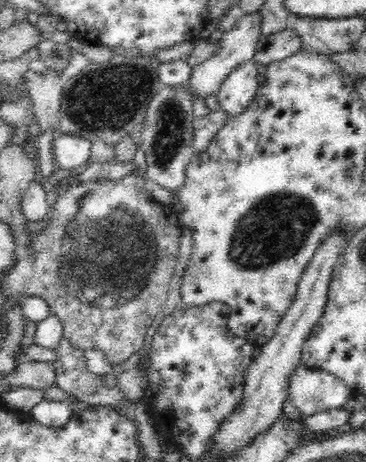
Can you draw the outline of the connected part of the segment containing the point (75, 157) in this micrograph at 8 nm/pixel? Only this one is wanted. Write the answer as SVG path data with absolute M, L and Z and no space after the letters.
M60 134L52 141L56 167L75 172L86 166L91 157L92 140L75 134Z

